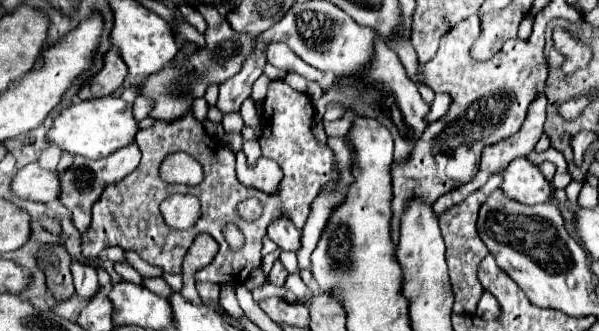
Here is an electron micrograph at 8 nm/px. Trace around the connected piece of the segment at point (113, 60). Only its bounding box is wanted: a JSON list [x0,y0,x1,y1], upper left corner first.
[80,48,128,98]

